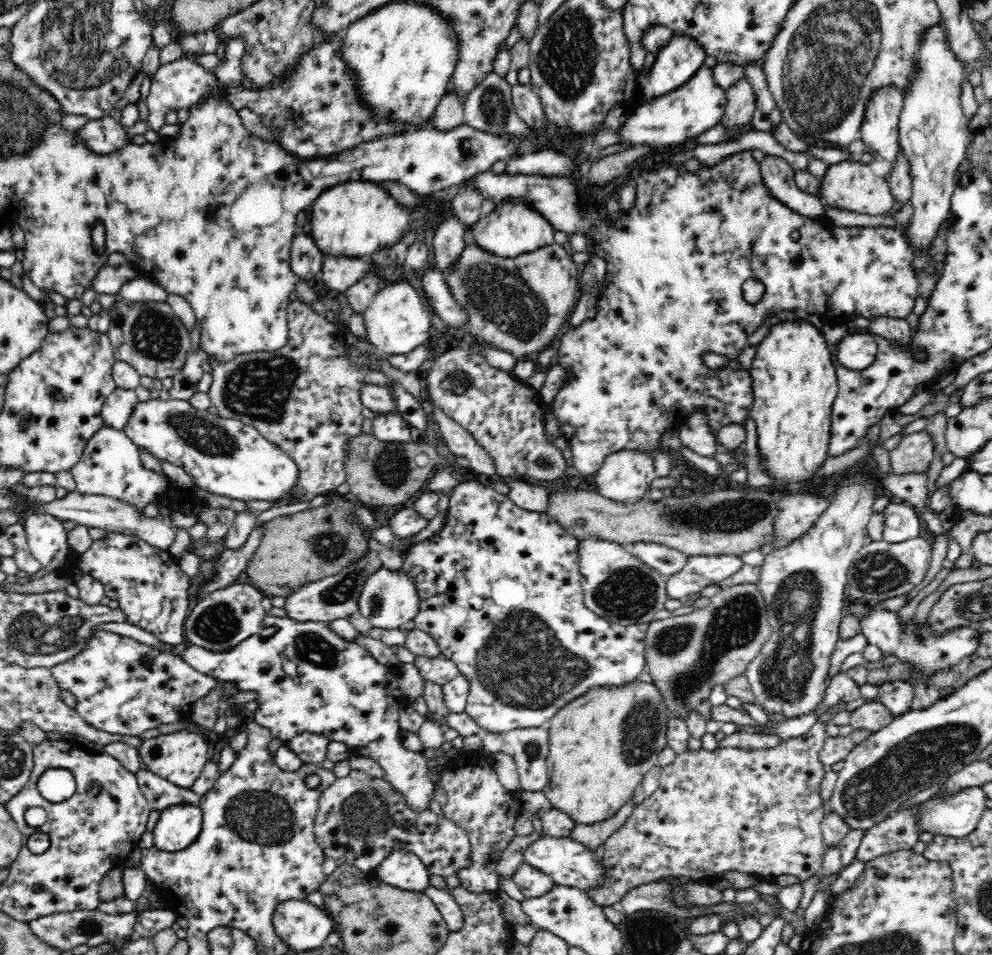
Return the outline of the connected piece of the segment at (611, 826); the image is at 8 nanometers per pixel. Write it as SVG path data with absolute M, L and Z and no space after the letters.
M628 800L616 814L613 814L605 821L600 821L594 824L577 824L570 832L570 837L574 841L578 841L588 849L601 851L603 841L606 840L617 828L620 828L625 820L632 814L636 804Z

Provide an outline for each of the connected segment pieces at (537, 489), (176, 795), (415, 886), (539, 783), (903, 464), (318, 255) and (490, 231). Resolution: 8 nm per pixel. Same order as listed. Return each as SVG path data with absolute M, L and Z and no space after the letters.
M516 478L509 484L508 496L520 509L533 511L534 513L546 513L548 511L548 490L540 485L529 484L524 479Z
M140 768L134 772L143 796L148 799L153 810L164 810L174 804L193 804L198 806L201 796L188 788L181 788L168 782L165 778L150 772L147 768Z
M408 851L388 854L372 872L376 880L396 888L422 892L430 886L430 871L422 859Z
M547 725L538 728L516 728L516 730L504 733L488 732L482 737L483 747L480 751L491 754L504 752L514 759L517 766L520 781L520 791L541 792L547 788L548 784L548 765L549 754L549 729Z
M918 431L904 435L900 443L889 451L890 466L893 475L912 474L912 472L927 472L934 460L934 441L930 433Z
M310 234L295 235L290 250L290 266L294 274L309 280L319 277L324 257Z
M500 201L495 209L472 226L474 240L482 249L499 257L515 257L554 244L555 228L528 201Z

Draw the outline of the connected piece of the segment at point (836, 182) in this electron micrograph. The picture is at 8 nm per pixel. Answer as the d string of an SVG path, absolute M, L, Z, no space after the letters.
M858 158L828 166L828 171L821 182L818 198L825 205L834 205L840 209L850 209L850 211L870 214L870 216L880 216L889 213L896 204L889 183L883 176L883 169L875 165L864 164Z

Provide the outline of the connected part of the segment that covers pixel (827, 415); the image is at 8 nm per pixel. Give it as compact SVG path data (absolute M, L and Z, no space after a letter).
M806 318L795 321L774 319L768 335L756 347L756 354L748 370L753 382L753 405L749 414L756 422L760 456L764 455L760 464L765 474L781 481L781 485L774 485L772 489L783 490L786 483L816 481L819 477L814 476L814 473L828 458L832 405L839 391L827 340L814 323L807 322Z

